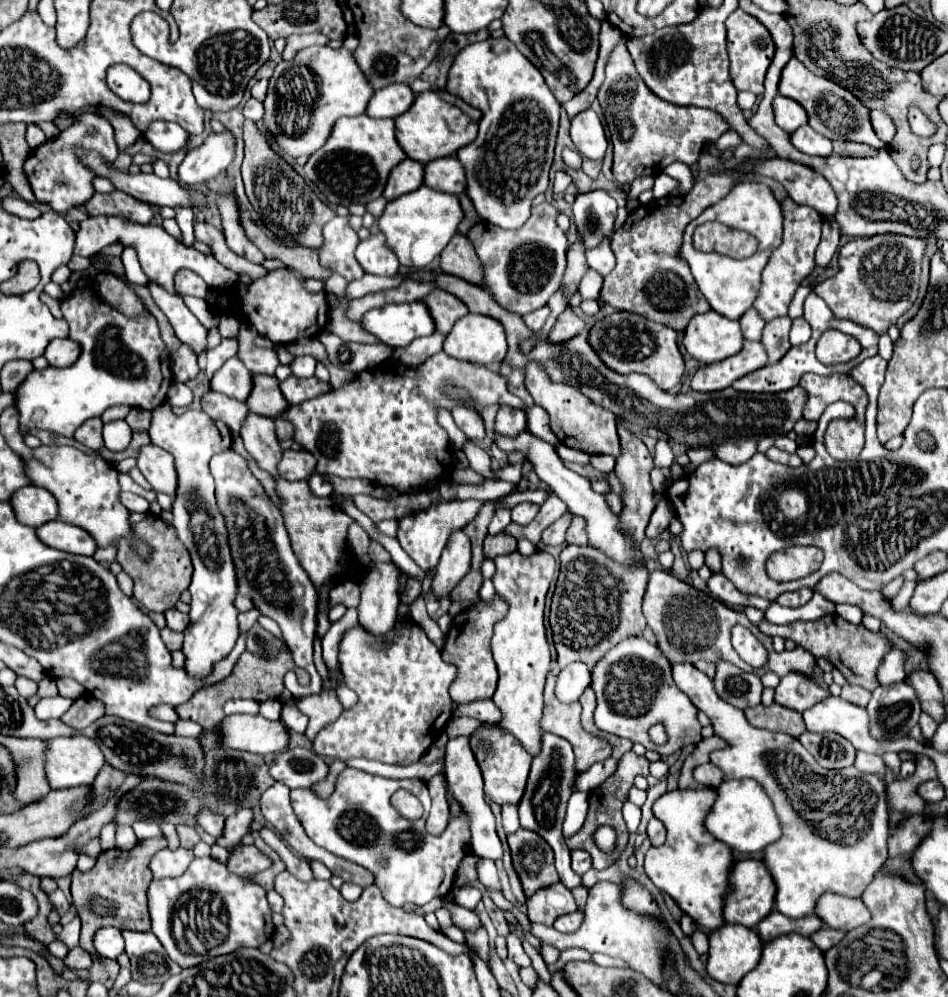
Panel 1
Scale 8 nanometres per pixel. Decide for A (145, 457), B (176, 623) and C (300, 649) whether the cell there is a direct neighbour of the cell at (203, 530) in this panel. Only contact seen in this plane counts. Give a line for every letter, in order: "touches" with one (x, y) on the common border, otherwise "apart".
A: touches (174, 464)
B: touches (188, 623)
C: touches (222, 516)

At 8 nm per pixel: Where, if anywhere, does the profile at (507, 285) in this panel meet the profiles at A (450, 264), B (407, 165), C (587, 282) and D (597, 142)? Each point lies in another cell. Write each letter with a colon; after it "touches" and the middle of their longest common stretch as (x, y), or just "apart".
A: touches (477, 257)
B: apart
C: apart
D: apart

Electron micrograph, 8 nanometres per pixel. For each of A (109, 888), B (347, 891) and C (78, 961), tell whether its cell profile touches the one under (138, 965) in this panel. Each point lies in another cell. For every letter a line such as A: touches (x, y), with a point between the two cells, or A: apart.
A: touches (136, 930)
B: apart
C: apart

